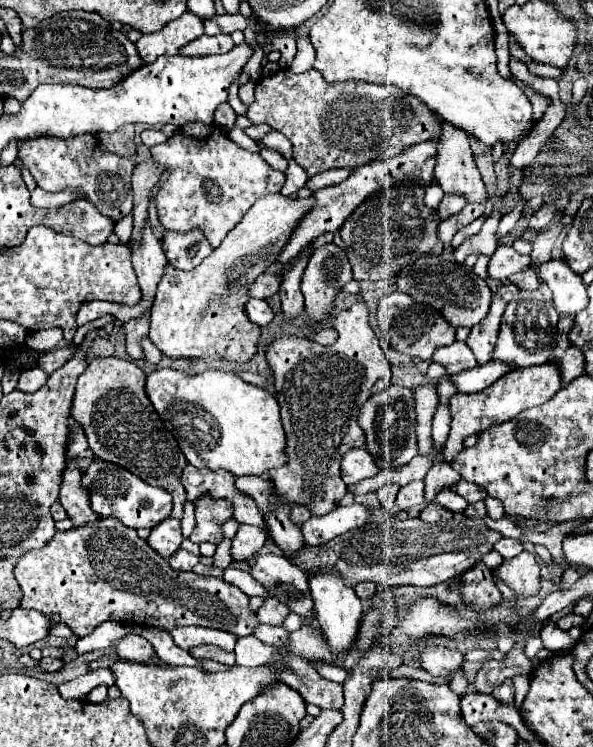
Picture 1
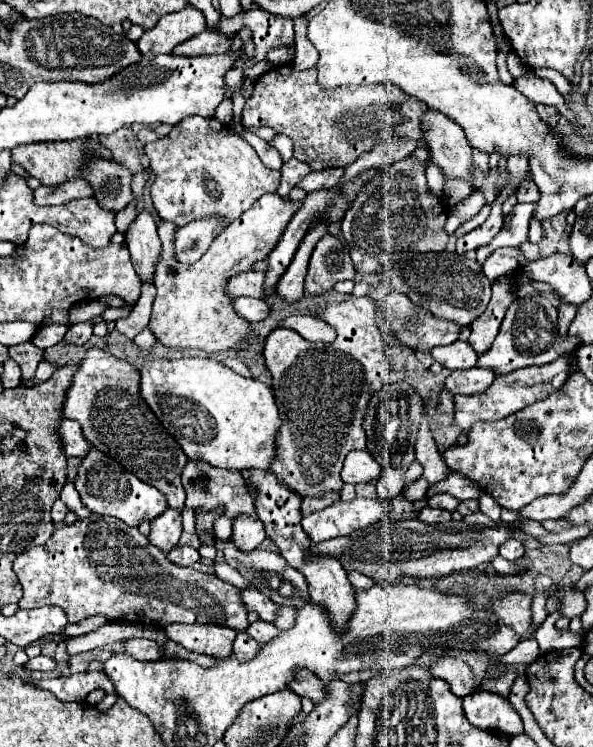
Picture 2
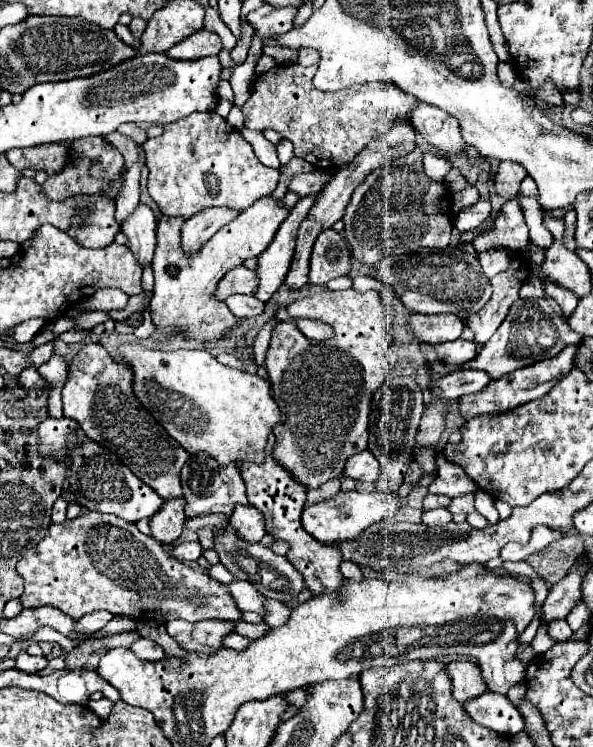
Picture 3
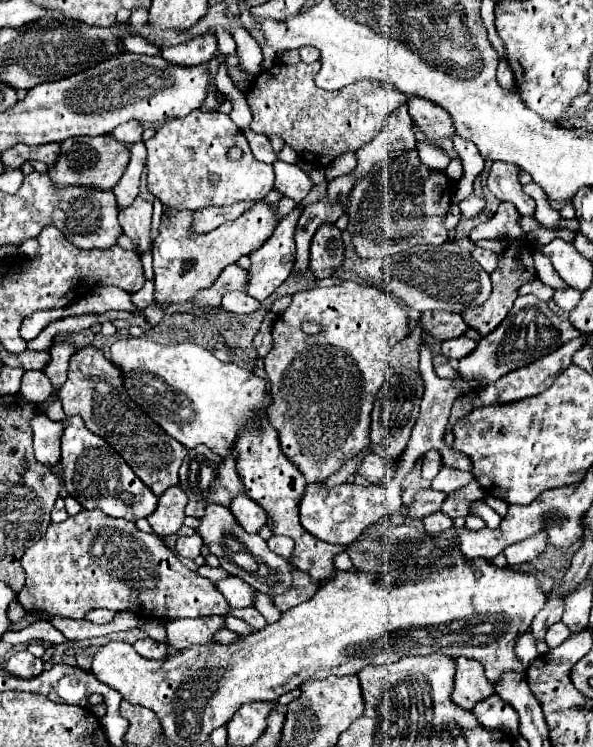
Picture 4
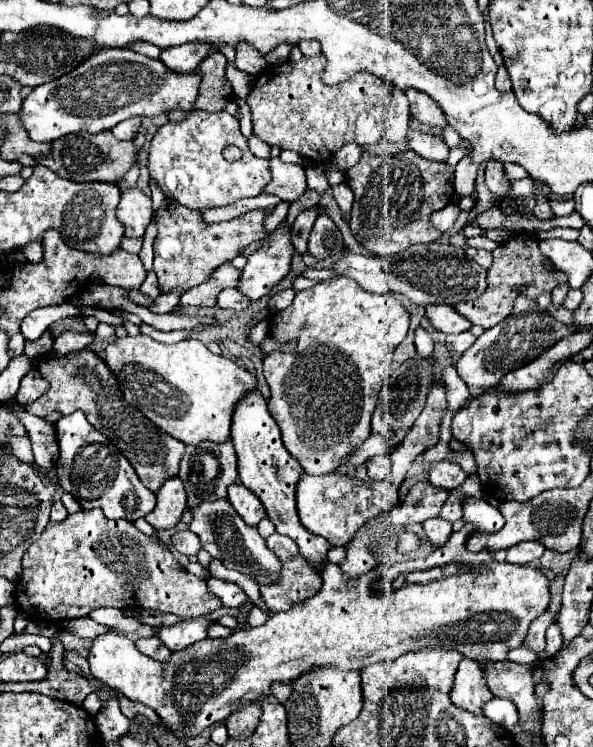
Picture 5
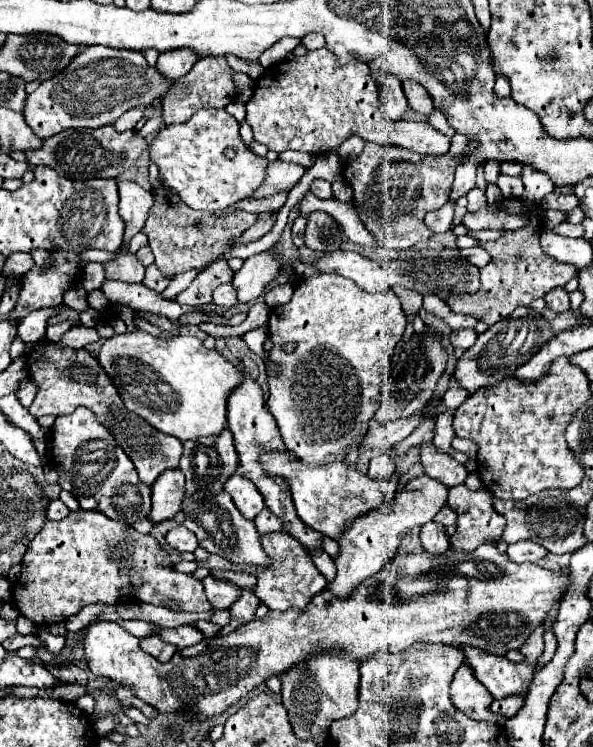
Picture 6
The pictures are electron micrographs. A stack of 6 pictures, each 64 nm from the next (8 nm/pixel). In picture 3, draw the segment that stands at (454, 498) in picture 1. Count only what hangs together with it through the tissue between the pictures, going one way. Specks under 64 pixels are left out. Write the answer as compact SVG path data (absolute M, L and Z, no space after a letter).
M426 494L424 502L422 502L422 508L424 510L434 510L434 508L444 508L450 504L450 498L448 496L440 496L440 494Z

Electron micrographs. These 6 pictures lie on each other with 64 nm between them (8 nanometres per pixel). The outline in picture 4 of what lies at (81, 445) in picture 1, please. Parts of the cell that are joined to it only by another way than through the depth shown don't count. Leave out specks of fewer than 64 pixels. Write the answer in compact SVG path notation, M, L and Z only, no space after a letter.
M34 416L30 420L34 432L34 456L40 464L54 468L60 460L60 432L62 424L52 422L48 416Z

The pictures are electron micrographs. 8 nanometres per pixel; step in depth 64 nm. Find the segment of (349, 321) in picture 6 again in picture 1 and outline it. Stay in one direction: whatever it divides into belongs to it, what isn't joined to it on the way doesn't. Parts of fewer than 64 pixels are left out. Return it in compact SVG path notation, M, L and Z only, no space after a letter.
M356 302L352 308L340 310L336 316L332 316L334 330L338 332L338 340L332 346L322 346L290 334L276 334L274 340L266 346L266 360L274 372L276 400L280 404L280 416L286 432L288 458L282 468L270 470L270 480L276 484L276 488L280 488L280 492L284 492L284 496L296 500L296 504L310 506L312 514L330 512L348 492L340 478L340 464L348 450L366 446L364 432L358 426L360 408L372 394L382 392L390 384L390 364L384 350L380 348L378 336L370 328L368 318L368 304Z

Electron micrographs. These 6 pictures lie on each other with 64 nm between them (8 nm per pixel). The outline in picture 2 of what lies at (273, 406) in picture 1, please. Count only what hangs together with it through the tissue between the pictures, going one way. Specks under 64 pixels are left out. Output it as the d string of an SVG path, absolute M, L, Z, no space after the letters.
M146 358L140 368L140 394L152 412L160 418L162 426L176 438L184 454L190 460L206 460L218 468L268 468L274 452L274 438L282 424L278 416L278 406L274 402L272 388L260 382L258 378L244 378L234 370L226 368L214 358Z

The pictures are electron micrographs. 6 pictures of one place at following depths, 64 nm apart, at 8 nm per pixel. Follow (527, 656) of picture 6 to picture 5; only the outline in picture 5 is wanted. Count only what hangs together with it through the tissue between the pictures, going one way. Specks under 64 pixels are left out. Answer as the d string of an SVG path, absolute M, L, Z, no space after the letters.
M544 612L542 616L538 616L538 618L530 624L530 630L528 630L528 636L526 636L526 640L524 640L524 646L530 648L530 650L536 652L536 654L544 652L544 648L546 648L546 644L544 644L544 632L546 632L546 628L548 628L554 620L556 620L556 618L554 618L550 612Z

